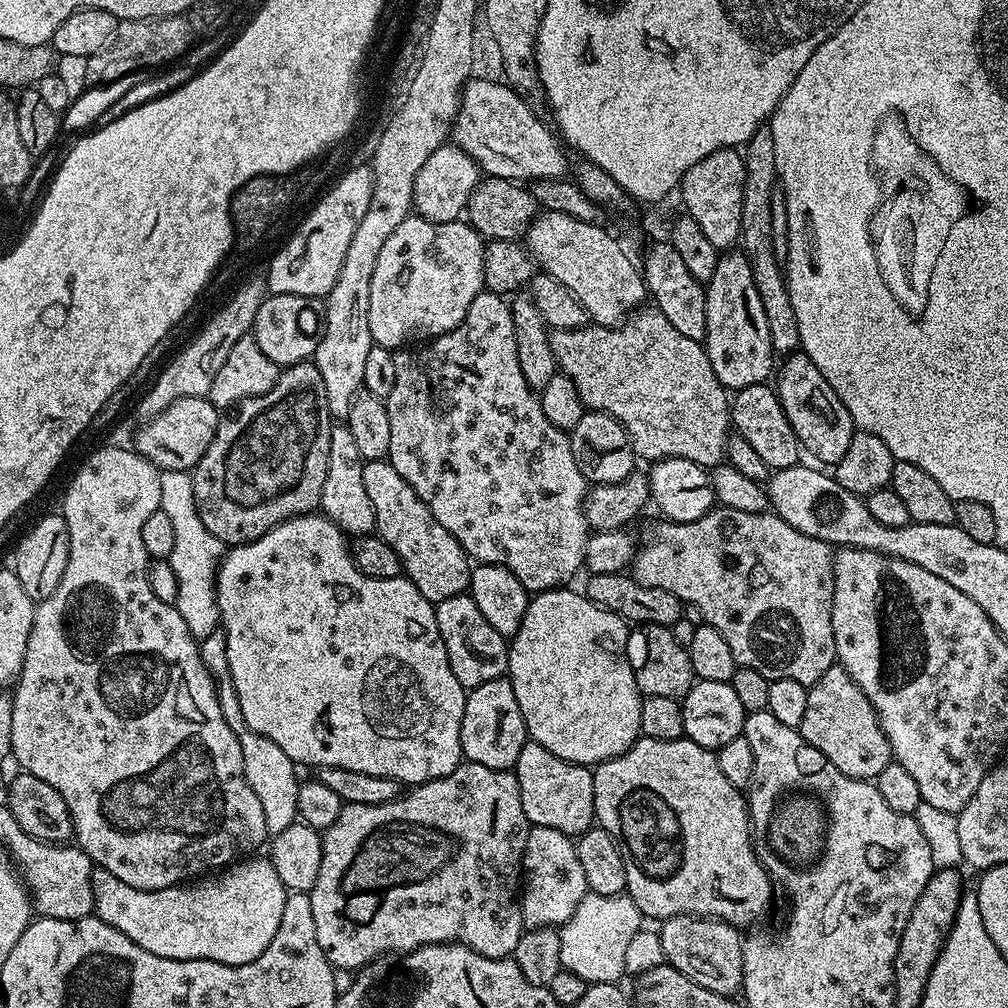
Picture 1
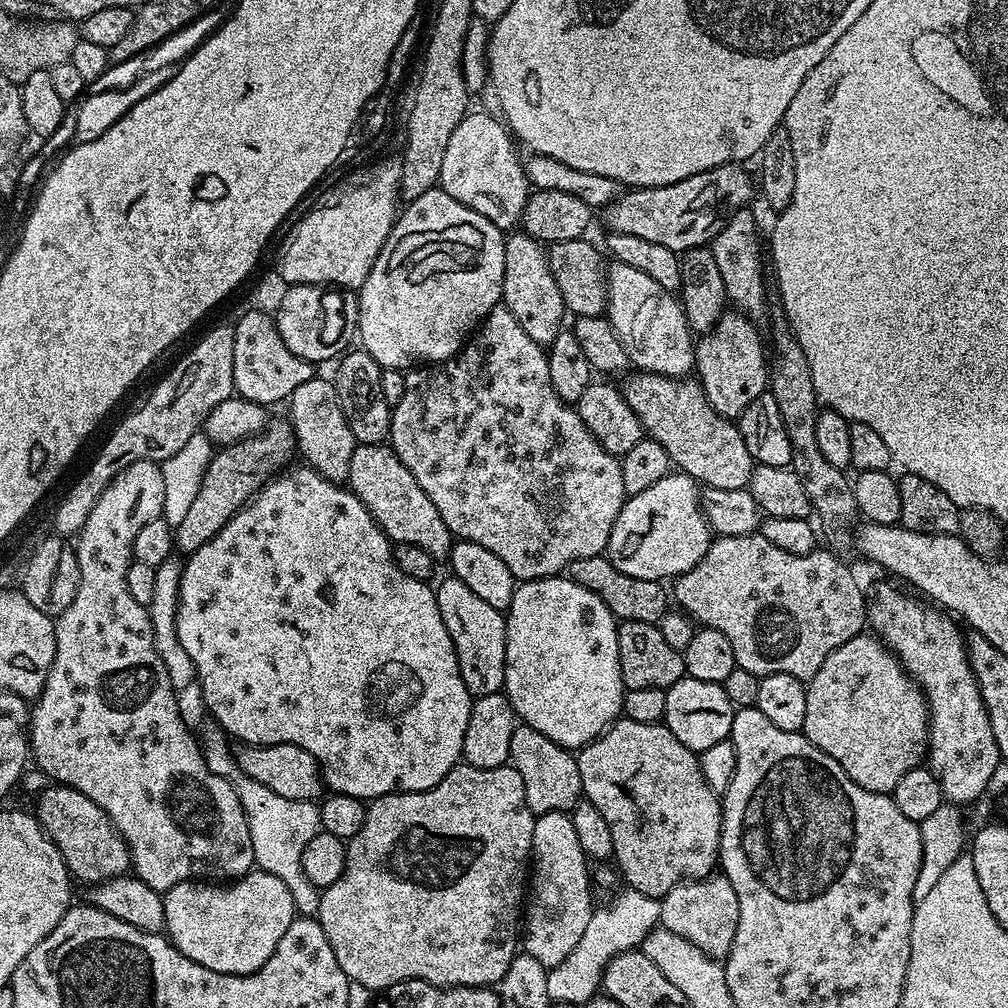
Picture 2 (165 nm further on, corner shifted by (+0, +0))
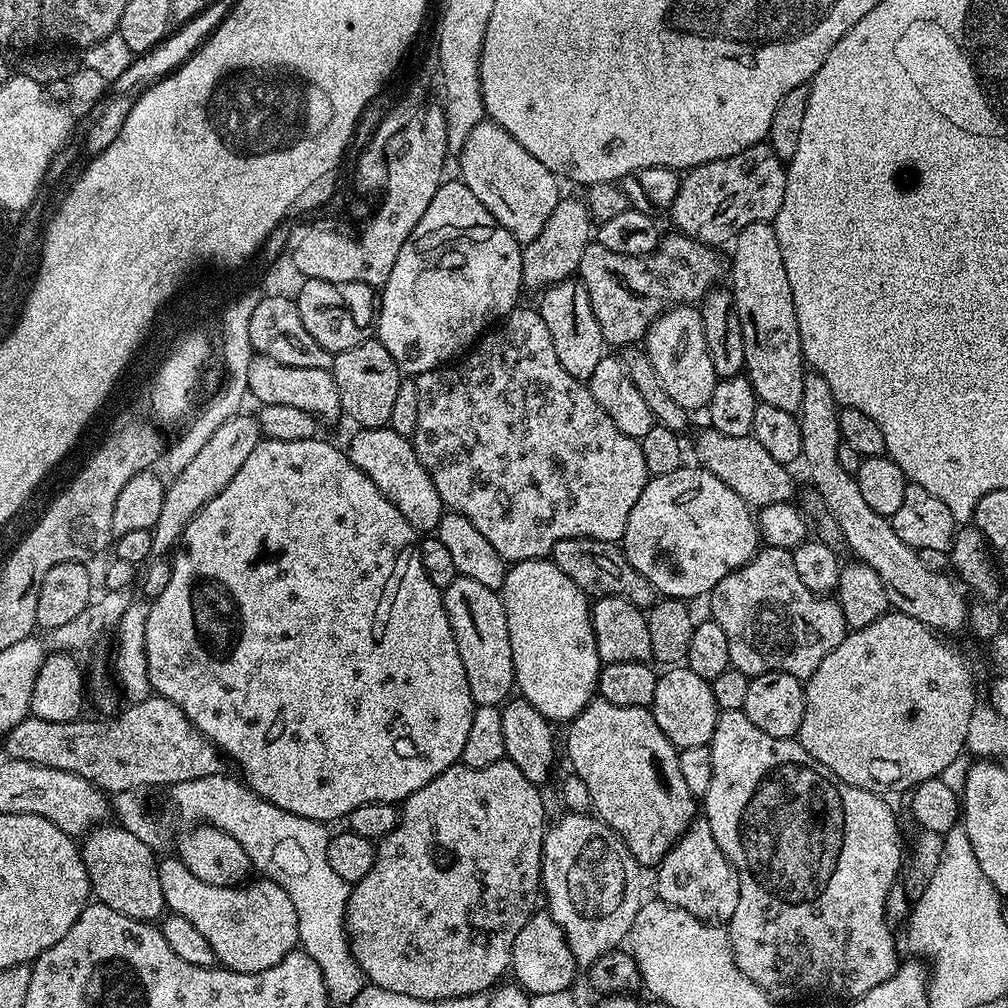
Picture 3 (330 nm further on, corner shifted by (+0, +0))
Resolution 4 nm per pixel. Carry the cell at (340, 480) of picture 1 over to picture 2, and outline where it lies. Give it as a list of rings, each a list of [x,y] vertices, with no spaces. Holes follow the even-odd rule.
[[[313,378],[302,382],[298,390],[286,401],[287,419],[296,433],[296,446],[299,455],[305,456],[307,467],[335,484],[344,484],[350,474],[350,458],[354,454],[358,441],[346,422],[346,414],[342,414],[340,399],[336,393],[336,385],[331,379]]]

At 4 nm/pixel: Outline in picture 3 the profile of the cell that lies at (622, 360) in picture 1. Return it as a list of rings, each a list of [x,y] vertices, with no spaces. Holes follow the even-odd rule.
[[[711,426],[705,429],[705,432],[696,436],[695,463],[699,467],[726,482],[726,486],[730,486],[730,490],[734,490],[734,494],[738,494],[738,498],[742,498],[753,509],[759,510],[774,502],[787,504],[793,499],[792,476],[788,473],[791,471],[785,465],[774,462],[770,453],[751,434],[731,436],[717,432]]]

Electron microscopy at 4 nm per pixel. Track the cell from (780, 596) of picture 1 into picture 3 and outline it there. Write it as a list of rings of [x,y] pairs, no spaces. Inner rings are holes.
[[[761,547],[748,563],[728,572],[726,578],[714,586],[706,603],[712,607],[711,619],[720,623],[726,642],[730,642],[731,667],[742,670],[742,674],[749,678],[767,672],[781,672],[806,682],[814,670],[818,670],[822,658],[826,658],[826,654],[830,654],[830,650],[834,650],[834,646],[838,646],[850,631],[835,599],[806,590],[802,578],[798,578],[798,570],[794,570],[792,553],[786,548]]]

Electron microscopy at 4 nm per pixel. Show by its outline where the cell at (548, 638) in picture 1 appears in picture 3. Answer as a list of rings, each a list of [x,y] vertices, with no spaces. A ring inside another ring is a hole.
[[[541,558],[538,560],[517,560],[505,571],[502,599],[506,610],[506,626],[510,630],[510,654],[514,658],[515,687],[518,689],[519,695],[526,702],[530,702],[530,706],[534,706],[534,710],[538,710],[538,714],[542,714],[548,721],[557,722],[556,720],[564,720],[563,722],[571,722],[597,695],[600,683],[602,665],[600,663],[600,655],[596,649],[596,643],[594,642],[589,597],[585,596],[583,590],[578,586],[574,586],[574,582],[570,582],[570,578],[566,578],[566,574],[562,574],[562,570],[558,570],[558,566],[554,566],[551,559]]]

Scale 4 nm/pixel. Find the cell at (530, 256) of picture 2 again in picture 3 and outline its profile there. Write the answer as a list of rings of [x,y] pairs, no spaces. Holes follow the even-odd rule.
[[[561,198],[554,206],[554,214],[546,218],[546,226],[534,242],[523,245],[522,272],[523,287],[543,290],[563,280],[571,280],[580,271],[582,254],[586,246],[594,240],[594,219],[589,212],[589,205],[582,199],[568,200]]]

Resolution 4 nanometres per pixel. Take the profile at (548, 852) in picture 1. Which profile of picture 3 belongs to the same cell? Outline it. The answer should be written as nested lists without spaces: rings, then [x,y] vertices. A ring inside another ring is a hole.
[[[546,910],[533,913],[531,920],[518,932],[511,950],[511,973],[517,985],[532,996],[569,991],[577,979],[578,965],[565,934]]]

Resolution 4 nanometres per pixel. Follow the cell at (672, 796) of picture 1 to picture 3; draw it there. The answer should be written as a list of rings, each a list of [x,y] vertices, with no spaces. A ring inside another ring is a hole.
[[[593,698],[586,707],[581,710],[577,716],[567,725],[568,728],[568,760],[572,763],[571,771],[578,778],[582,778],[582,782],[586,782],[586,790],[590,790],[590,798],[595,815],[599,816],[604,823],[610,825],[618,835],[622,838],[622,842],[630,850],[630,854],[636,859],[636,863],[641,866],[659,865],[660,859],[673,848],[680,840],[680,835],[692,825],[693,820],[698,816],[698,800],[697,797],[690,794],[690,789],[686,787],[686,782],[682,778],[682,770],[678,766],[678,749],[670,742],[670,738],[666,738],[666,734],[662,734],[662,726],[658,726],[658,722],[654,722],[651,711],[638,706],[614,706],[614,702],[606,702],[599,698]]]

